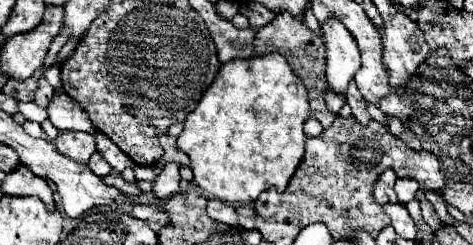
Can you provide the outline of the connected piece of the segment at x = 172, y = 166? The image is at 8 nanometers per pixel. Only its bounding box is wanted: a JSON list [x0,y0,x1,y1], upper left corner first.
[152,163,180,199]

